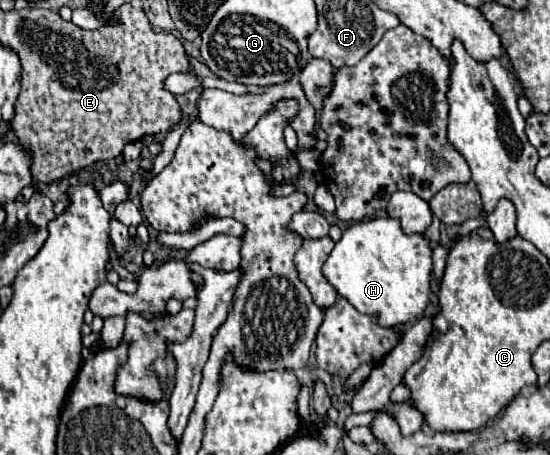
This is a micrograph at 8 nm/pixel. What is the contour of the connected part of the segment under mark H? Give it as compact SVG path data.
M373 218L355 222L343 230L341 240L335 244L331 254L323 264L323 274L335 286L335 290L347 298L359 312L377 314L381 326L403 326L415 318L423 316L431 292L431 246L425 234L403 234L401 222L397 218Z

